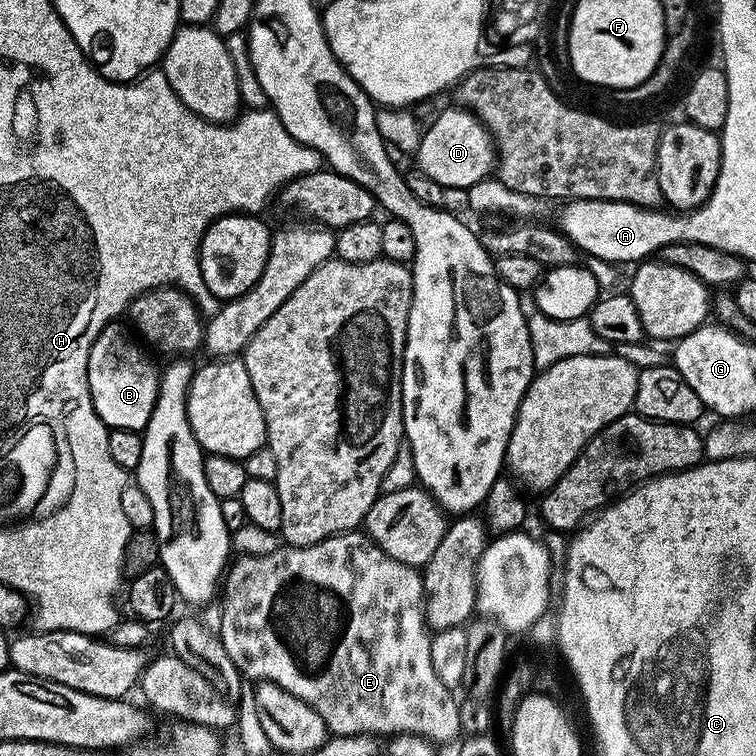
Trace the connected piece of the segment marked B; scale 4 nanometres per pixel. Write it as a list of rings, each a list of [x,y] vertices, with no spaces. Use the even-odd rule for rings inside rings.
[[[98,343],[91,350],[88,359],[88,385],[91,388],[91,398],[94,402],[95,412],[111,431],[138,432],[147,431],[150,418],[157,406],[160,396],[160,372],[150,364],[144,362],[143,356],[132,352],[128,348],[104,348],[103,343]]]

